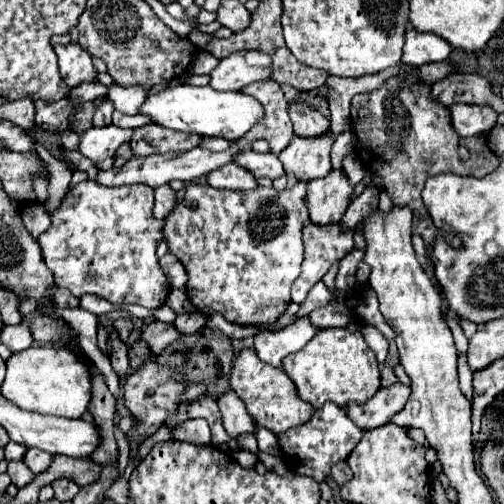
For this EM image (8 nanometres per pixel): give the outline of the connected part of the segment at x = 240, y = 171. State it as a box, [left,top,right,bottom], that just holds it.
[208,163,258,191]

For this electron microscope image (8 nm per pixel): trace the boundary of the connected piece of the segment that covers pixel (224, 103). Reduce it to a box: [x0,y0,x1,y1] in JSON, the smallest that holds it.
[140,83,264,141]

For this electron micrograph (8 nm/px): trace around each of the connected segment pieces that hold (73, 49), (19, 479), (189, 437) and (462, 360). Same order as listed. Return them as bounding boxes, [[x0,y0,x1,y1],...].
[[54,43,98,87],[8,461,34,487],[170,419,212,445],[458,355,472,403]]

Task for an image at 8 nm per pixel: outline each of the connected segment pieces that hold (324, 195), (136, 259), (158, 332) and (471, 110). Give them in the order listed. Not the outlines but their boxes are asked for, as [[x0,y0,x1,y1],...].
[[308,169,354,225],[38,181,170,311],[140,321,180,355],[450,105,498,137]]

